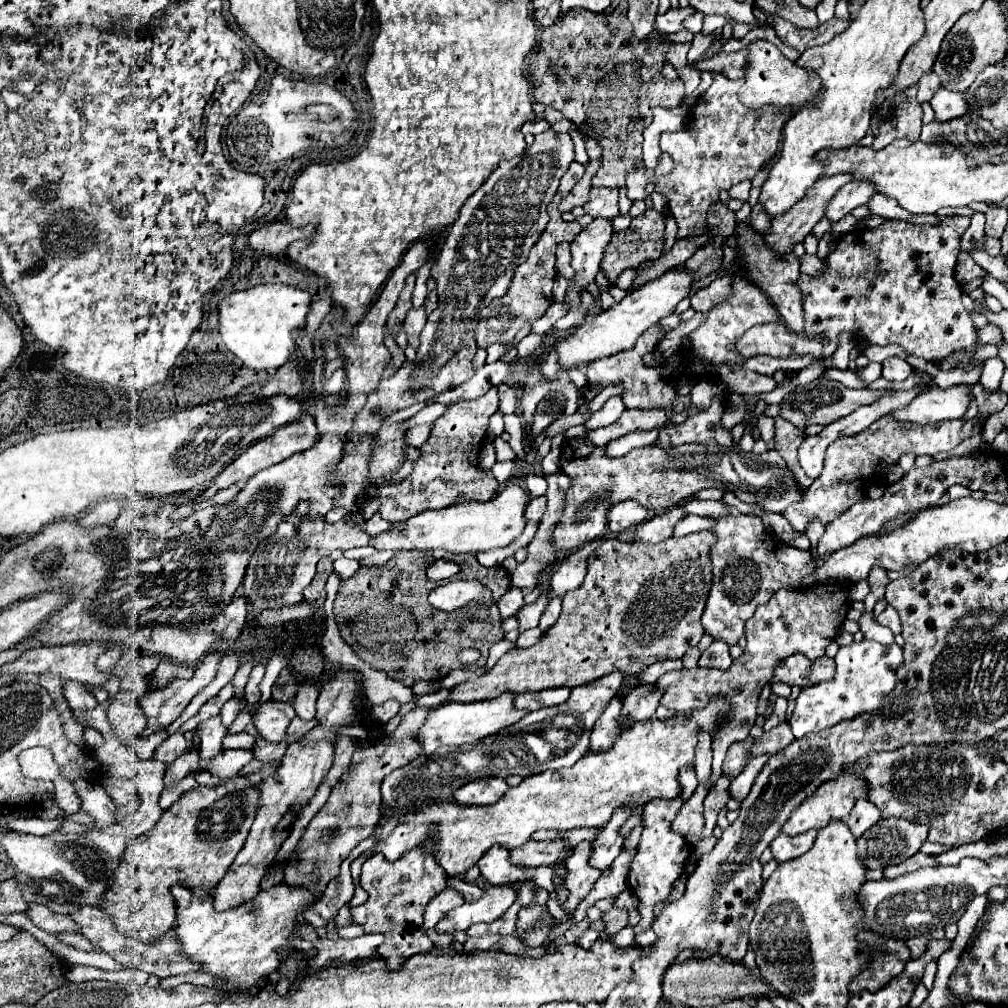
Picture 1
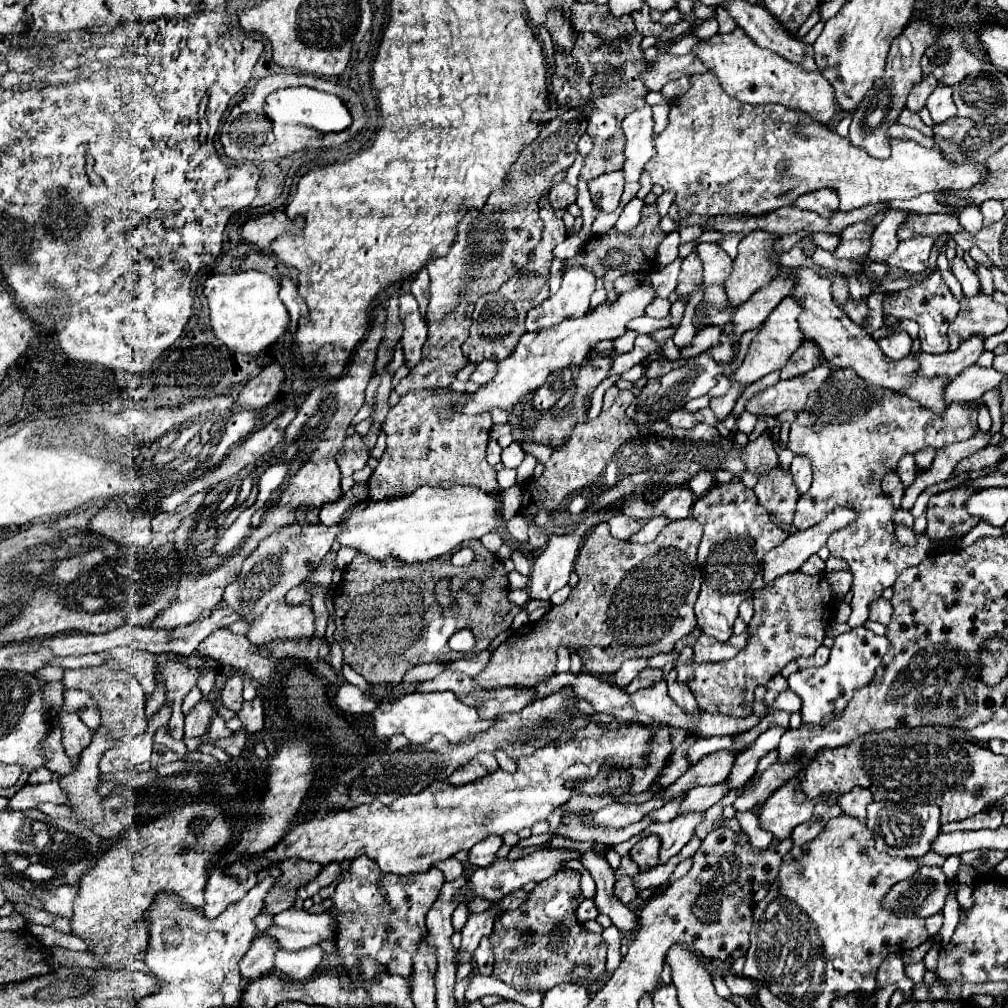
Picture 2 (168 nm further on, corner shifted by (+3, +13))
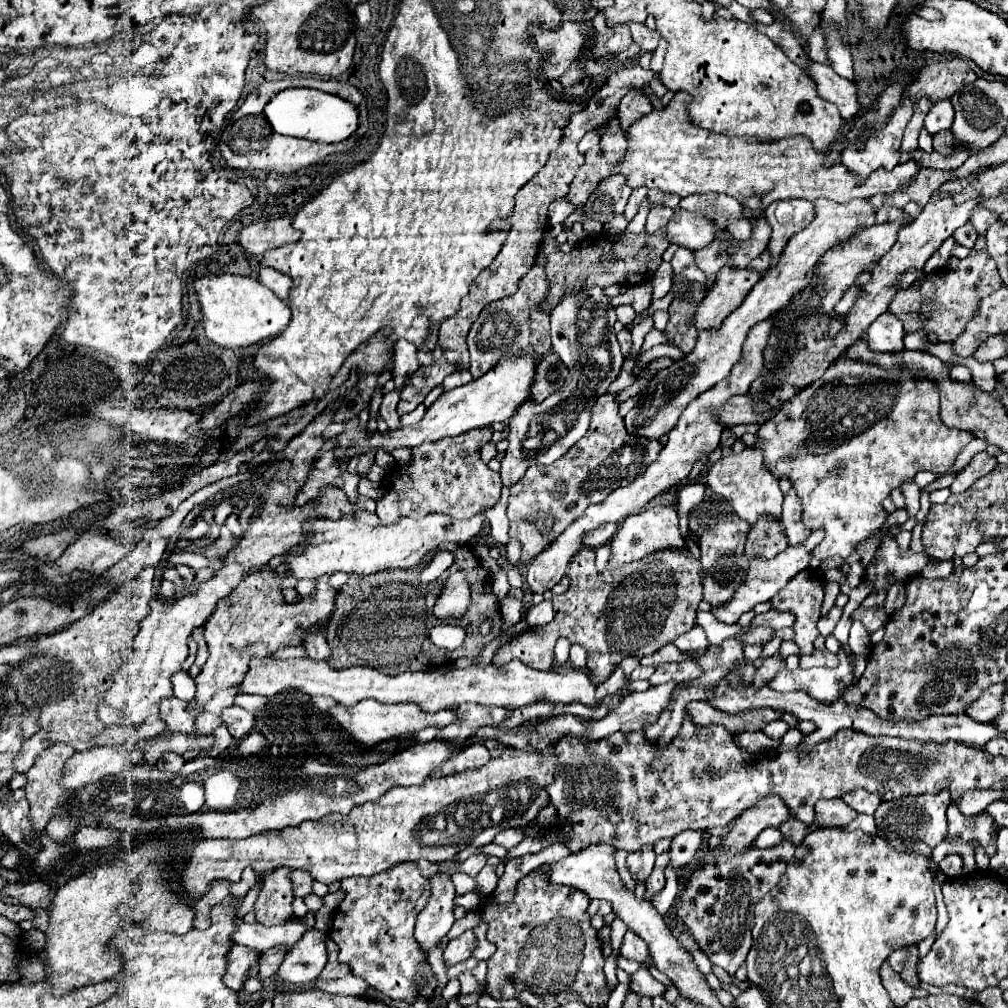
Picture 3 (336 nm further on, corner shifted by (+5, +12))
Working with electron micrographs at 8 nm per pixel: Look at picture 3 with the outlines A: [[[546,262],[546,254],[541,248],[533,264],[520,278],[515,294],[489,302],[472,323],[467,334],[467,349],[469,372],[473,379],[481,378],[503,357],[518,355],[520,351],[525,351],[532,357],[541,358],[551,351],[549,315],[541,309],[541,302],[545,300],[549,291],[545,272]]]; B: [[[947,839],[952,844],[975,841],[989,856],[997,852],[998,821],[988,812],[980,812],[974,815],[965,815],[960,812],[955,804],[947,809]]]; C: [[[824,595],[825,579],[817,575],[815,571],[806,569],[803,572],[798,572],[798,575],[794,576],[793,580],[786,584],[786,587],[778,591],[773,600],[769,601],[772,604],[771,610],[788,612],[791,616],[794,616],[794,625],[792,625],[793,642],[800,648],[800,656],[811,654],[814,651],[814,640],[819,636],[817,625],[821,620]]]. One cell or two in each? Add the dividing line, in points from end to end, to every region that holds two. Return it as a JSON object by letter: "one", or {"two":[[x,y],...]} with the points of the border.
{"A":"one","B":"one","C":"one"}

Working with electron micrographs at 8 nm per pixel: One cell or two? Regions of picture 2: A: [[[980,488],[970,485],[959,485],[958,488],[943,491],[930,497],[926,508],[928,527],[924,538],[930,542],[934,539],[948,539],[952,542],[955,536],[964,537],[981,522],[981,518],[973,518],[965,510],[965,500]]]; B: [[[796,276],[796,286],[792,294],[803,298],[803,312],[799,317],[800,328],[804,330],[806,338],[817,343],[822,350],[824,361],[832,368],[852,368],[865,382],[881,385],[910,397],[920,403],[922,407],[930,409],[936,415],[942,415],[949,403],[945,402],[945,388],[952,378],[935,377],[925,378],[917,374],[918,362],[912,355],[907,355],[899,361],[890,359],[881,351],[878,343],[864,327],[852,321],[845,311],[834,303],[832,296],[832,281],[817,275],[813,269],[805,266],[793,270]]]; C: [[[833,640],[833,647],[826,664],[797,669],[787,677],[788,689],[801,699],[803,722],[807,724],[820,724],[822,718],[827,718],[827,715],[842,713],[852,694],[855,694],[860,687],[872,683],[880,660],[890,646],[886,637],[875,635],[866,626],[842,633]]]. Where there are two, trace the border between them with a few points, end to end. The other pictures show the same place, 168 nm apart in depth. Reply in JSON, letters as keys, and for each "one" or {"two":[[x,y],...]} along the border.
{"A":"one","B":"one","C":"one"}

